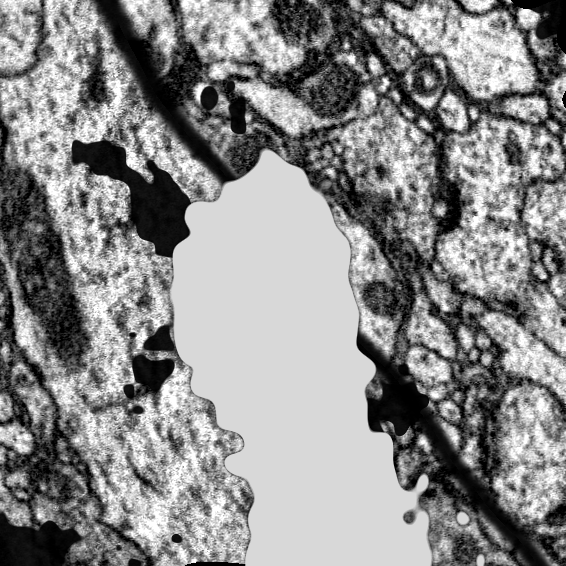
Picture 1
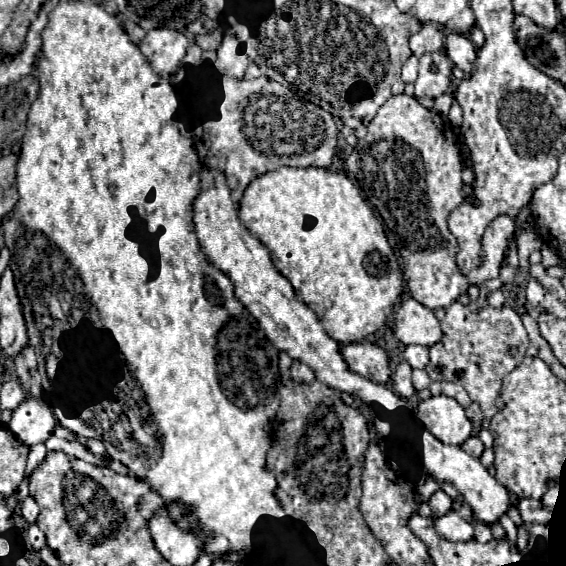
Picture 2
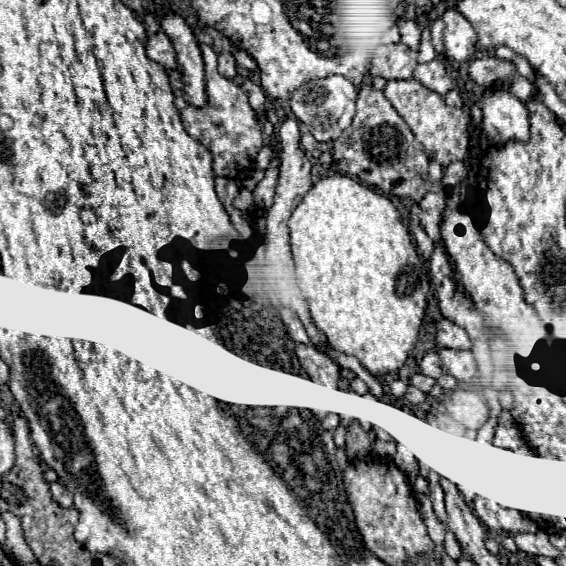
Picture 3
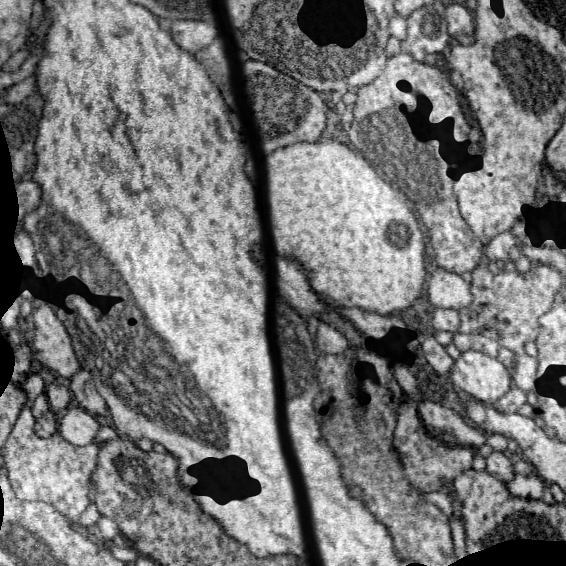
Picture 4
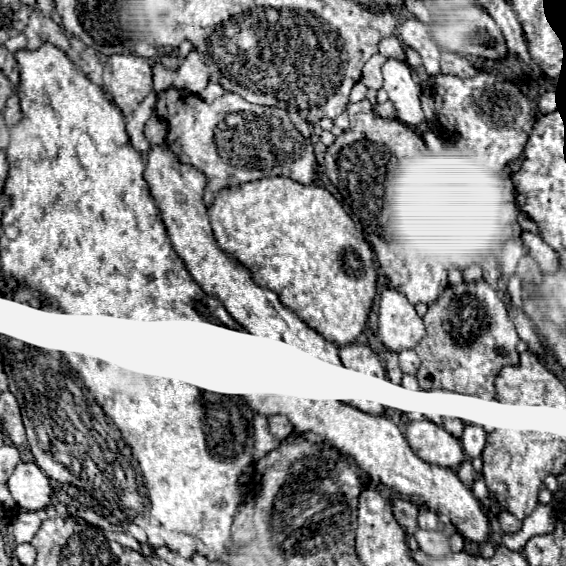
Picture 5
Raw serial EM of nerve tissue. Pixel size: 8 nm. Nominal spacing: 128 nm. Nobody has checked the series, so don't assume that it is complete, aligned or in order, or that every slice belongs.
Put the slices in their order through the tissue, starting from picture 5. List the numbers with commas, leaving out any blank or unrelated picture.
5, 2, 4, 1, 3

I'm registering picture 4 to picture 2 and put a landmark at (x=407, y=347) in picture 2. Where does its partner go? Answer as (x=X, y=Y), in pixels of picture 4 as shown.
(x=436, y=310)

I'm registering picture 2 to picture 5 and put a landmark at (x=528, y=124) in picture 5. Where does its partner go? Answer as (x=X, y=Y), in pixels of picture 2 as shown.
(x=559, y=138)

